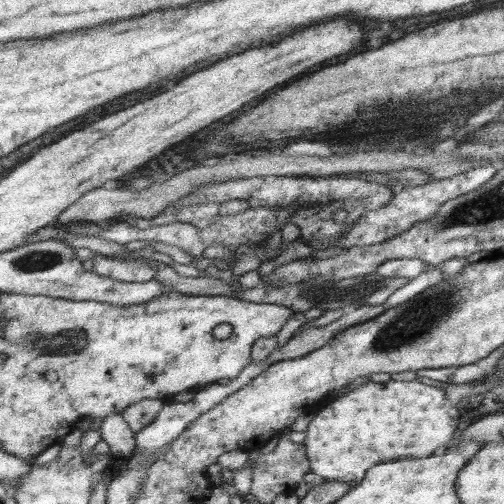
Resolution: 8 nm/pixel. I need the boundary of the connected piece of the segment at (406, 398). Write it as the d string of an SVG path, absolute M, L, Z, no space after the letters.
M422 380L367 381L314 412L303 442L309 470L350 487L365 476L369 466L403 460L405 456L425 458L435 448L449 445L459 422L459 412L445 397L443 388Z

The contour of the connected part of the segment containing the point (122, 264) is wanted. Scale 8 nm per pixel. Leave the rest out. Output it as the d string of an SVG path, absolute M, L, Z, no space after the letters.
M96 253L94 256L91 270L95 274L121 282L149 282L157 276L157 270L146 261L134 259L131 262L125 262L125 260L116 260L101 253Z

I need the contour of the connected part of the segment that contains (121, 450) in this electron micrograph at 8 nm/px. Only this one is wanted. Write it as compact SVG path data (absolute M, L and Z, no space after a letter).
M113 413L111 416L102 418L99 426L103 441L109 447L109 454L112 458L131 458L135 448L137 448L137 439L133 429L128 428L127 419L123 413Z

